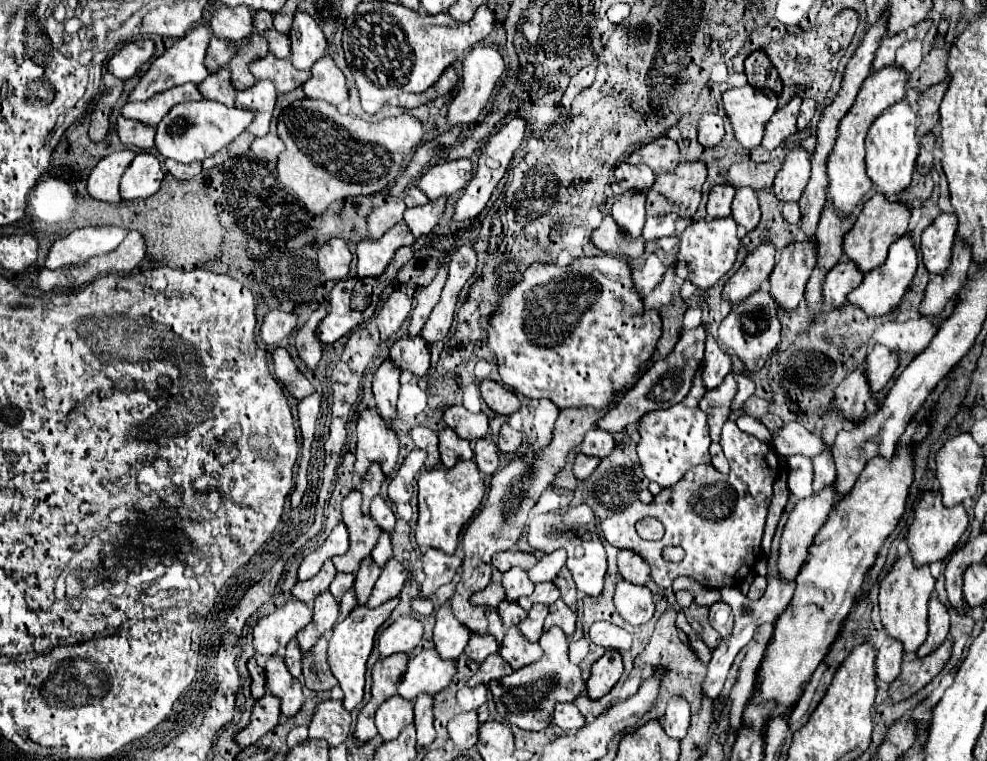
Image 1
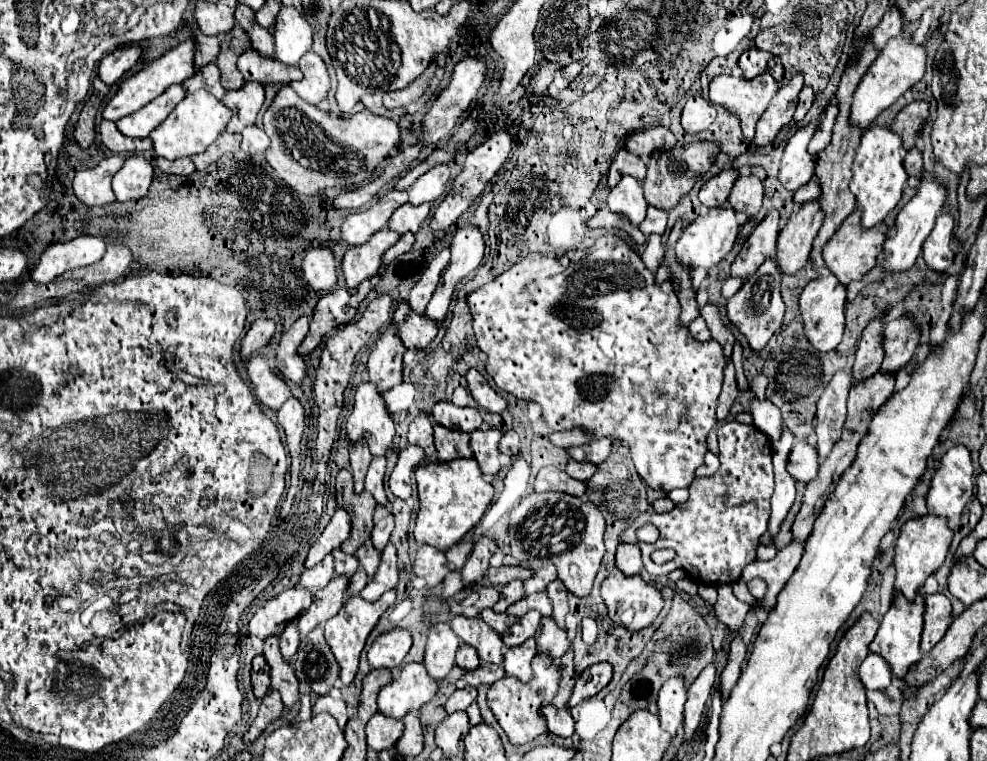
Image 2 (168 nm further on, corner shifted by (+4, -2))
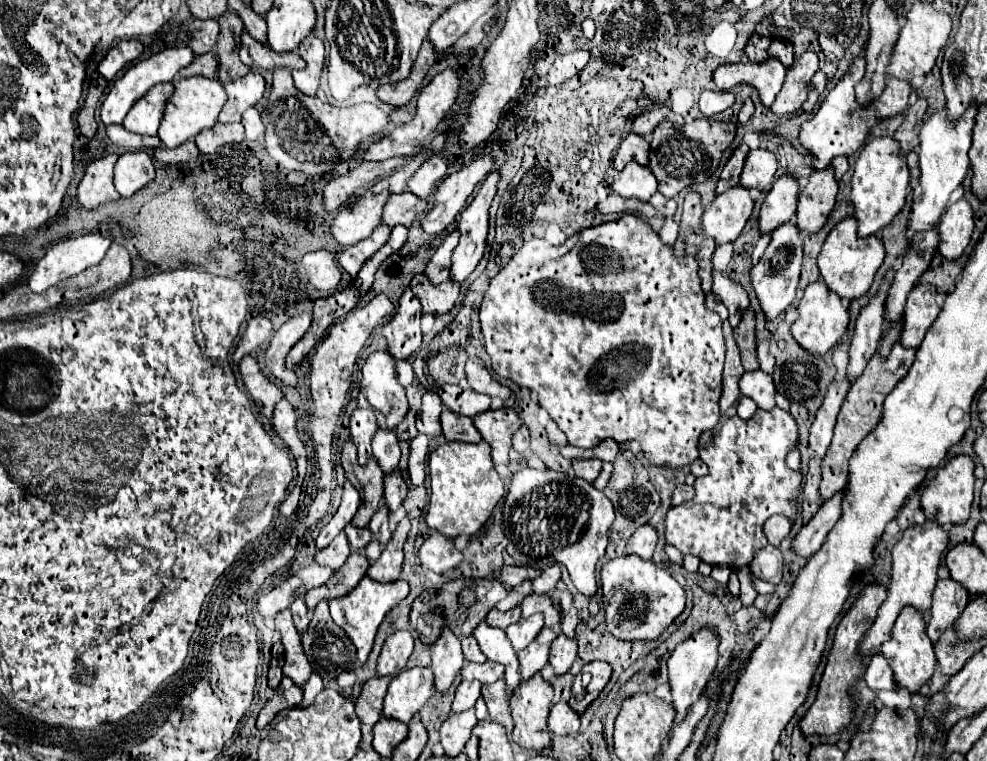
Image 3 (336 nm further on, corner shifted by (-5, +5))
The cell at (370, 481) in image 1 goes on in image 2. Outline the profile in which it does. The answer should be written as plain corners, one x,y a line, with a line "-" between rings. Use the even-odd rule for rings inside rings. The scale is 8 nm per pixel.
350,443
348,449
350,449
350,469
354,475
354,491
360,493
364,489
364,477
372,461
372,453
366,447
366,443

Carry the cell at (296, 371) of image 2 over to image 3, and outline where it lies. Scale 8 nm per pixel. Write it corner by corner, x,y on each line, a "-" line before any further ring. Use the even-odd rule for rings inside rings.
303,312
291,320
287,320
273,336
271,344
269,344
269,350
267,350
267,360
265,360
265,366
269,368
269,372
279,378
281,382
289,384
289,386
295,386
297,384
297,370
295,368
287,368
285,360
287,360
287,354
289,350
293,348
293,344
297,340
301,340
305,336
305,332
309,330
311,326
311,314

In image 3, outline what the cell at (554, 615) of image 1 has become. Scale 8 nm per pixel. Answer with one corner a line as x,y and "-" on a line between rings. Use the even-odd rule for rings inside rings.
559,634
553,640
551,654
549,654
549,664
555,668
555,674
561,676
561,674
569,672
575,658
577,658
577,640
567,638
565,634

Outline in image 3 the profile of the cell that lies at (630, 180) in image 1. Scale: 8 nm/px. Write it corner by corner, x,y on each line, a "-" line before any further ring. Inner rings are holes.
633,132
621,142
621,146
613,158
613,166
615,166
615,170
621,172
625,168
625,164
631,160
635,160
643,166
649,164
649,144
643,136
633,134

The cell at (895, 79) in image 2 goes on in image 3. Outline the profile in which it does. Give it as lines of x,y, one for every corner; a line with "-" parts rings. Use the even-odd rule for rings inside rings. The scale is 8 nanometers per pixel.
913,4
913,8
909,10
905,24
899,32
899,40
893,48
889,66
887,66
887,74
897,78
897,80
905,80
909,82
915,76
925,76
933,70
935,60
939,56
939,50
947,44
947,38
951,34
951,18
947,14
937,12
931,4

